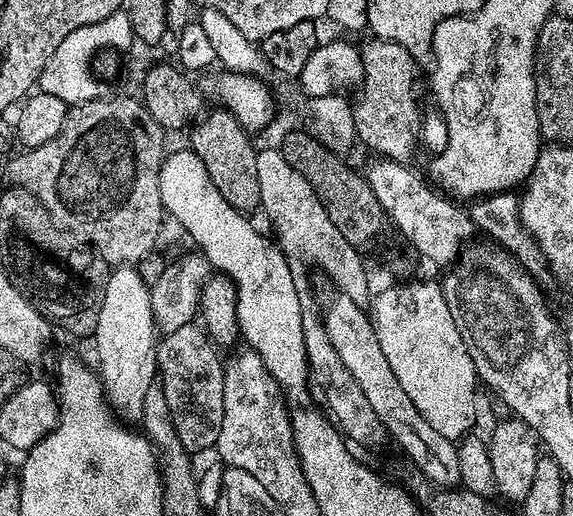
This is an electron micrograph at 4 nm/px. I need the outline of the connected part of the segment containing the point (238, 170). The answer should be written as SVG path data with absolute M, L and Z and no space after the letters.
M224 109L208 110L190 128L190 150L203 159L205 173L209 173L209 181L217 185L217 193L233 205L233 209L244 213L260 210L261 188L257 181L256 144L251 144L252 136L238 123L236 117Z

